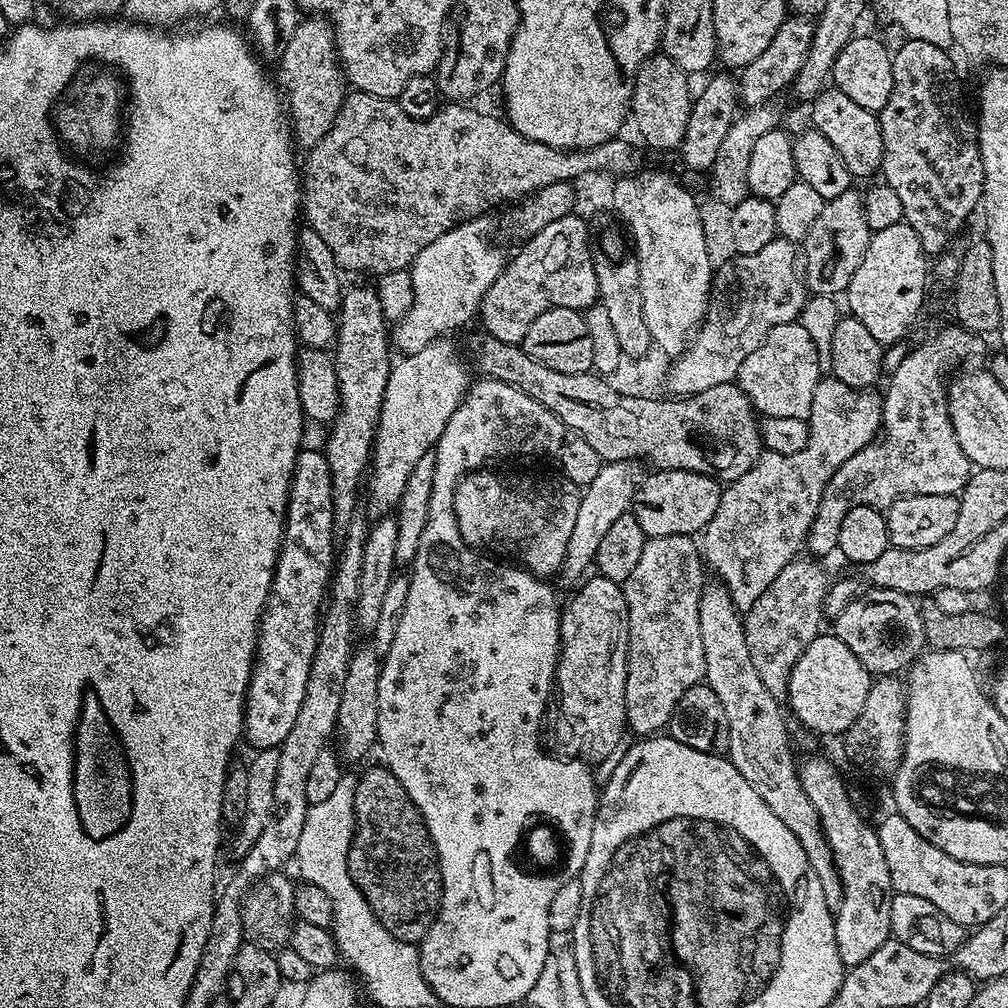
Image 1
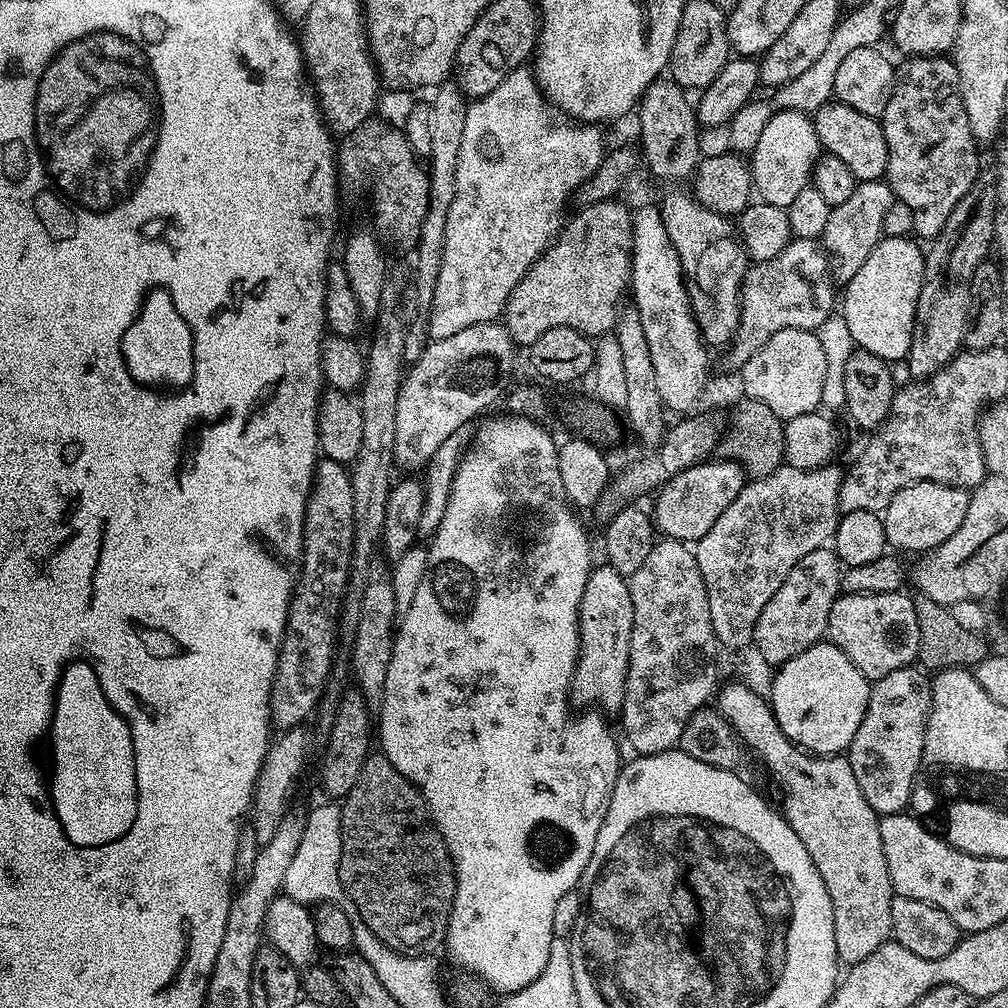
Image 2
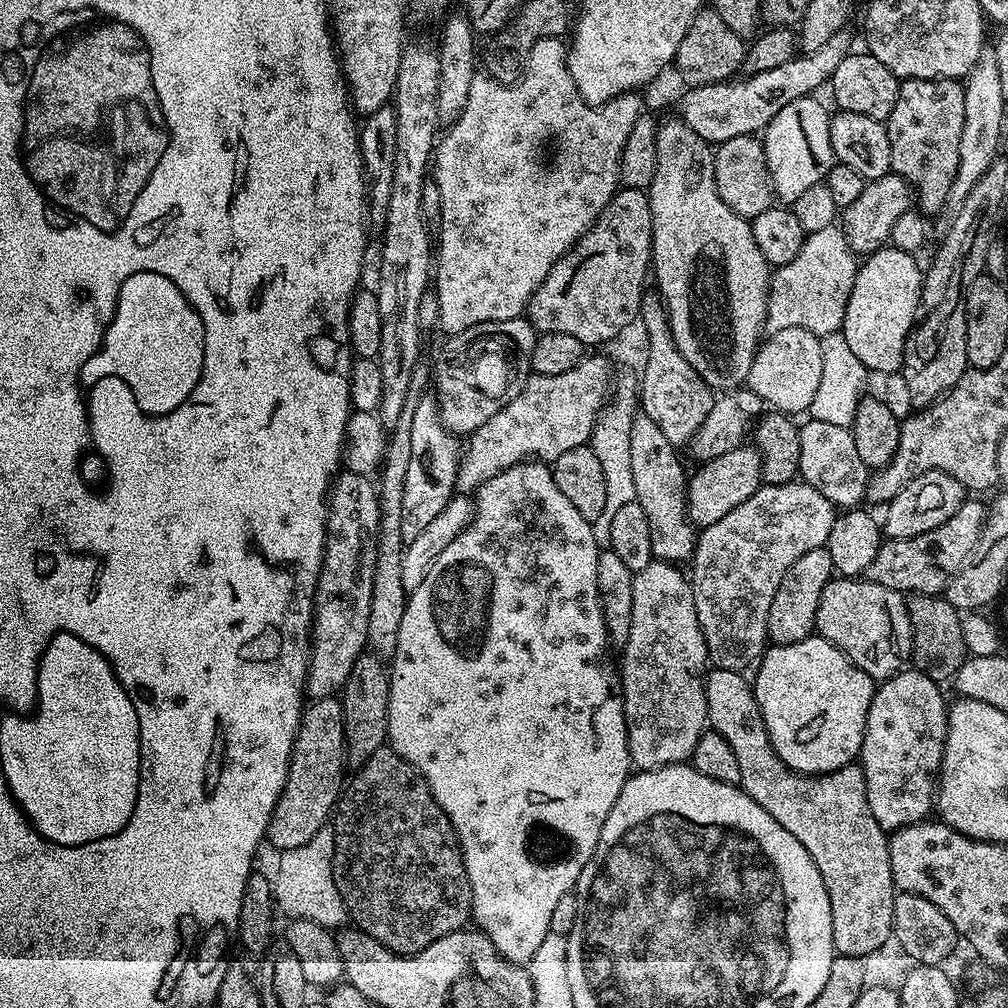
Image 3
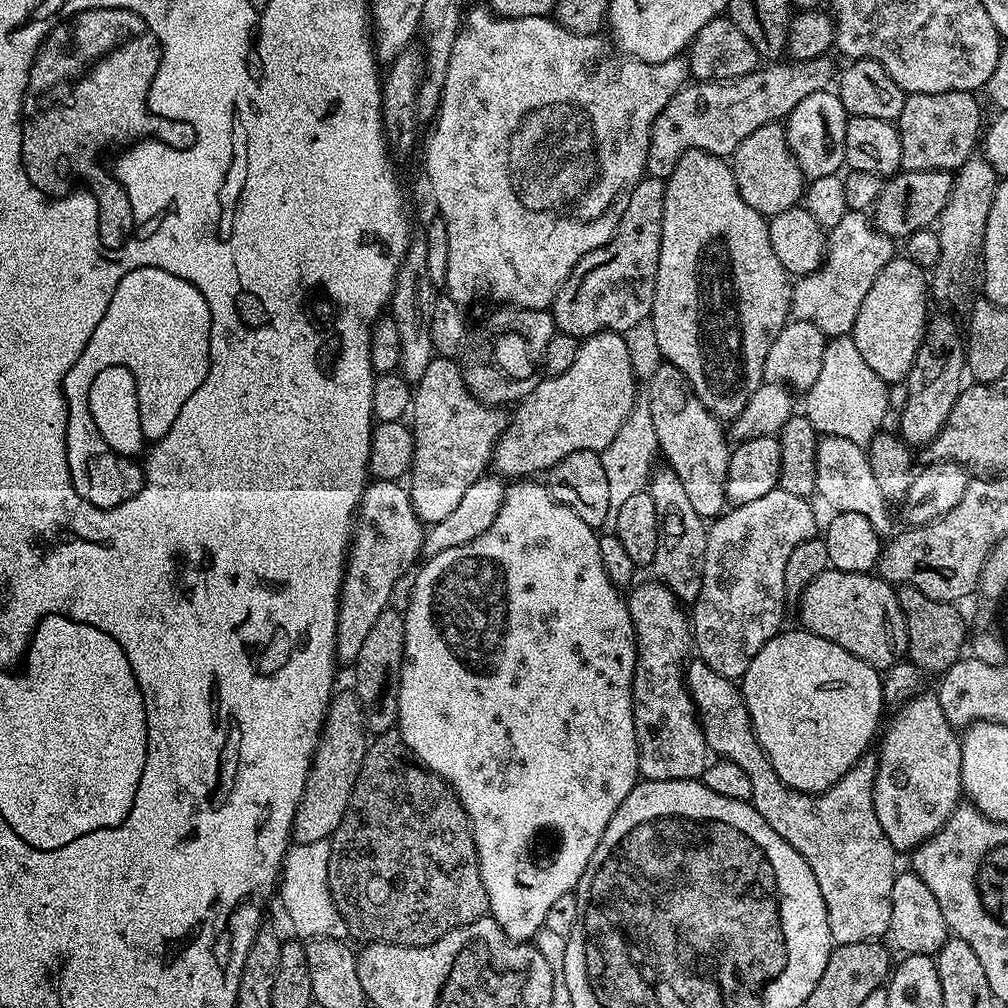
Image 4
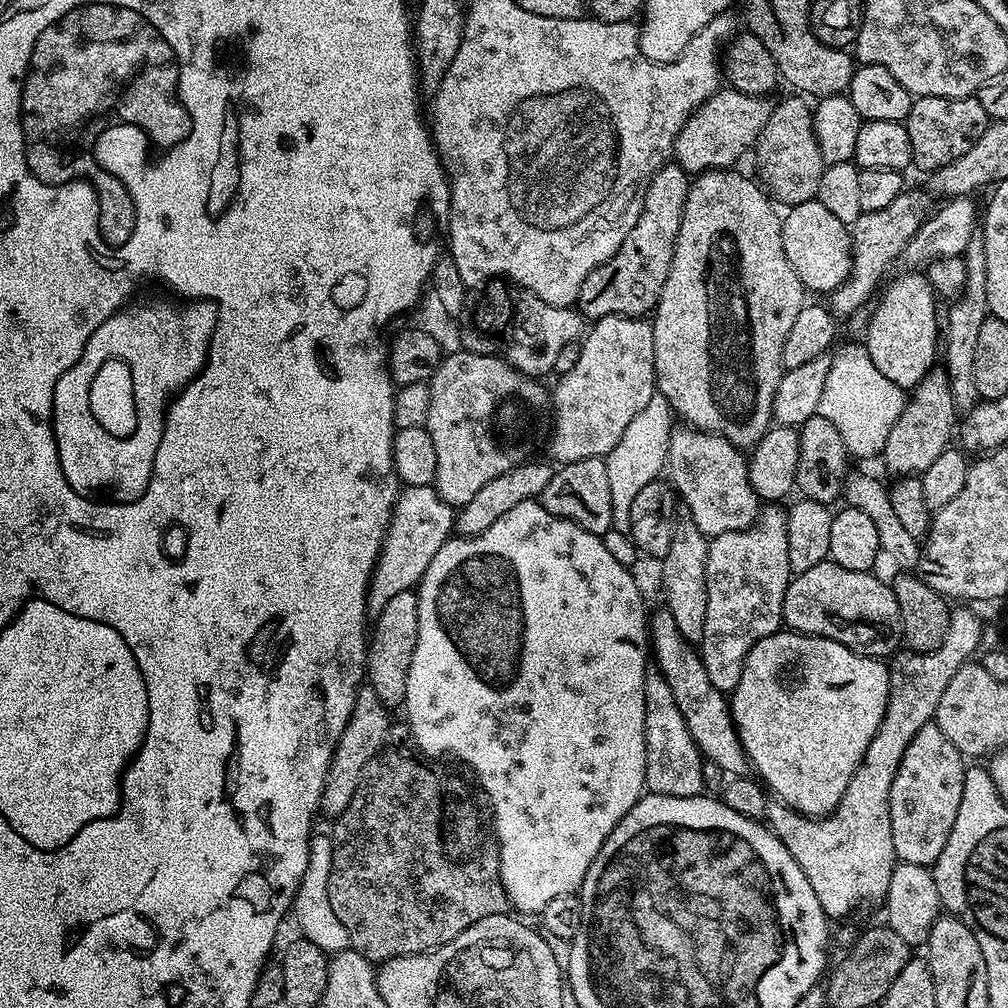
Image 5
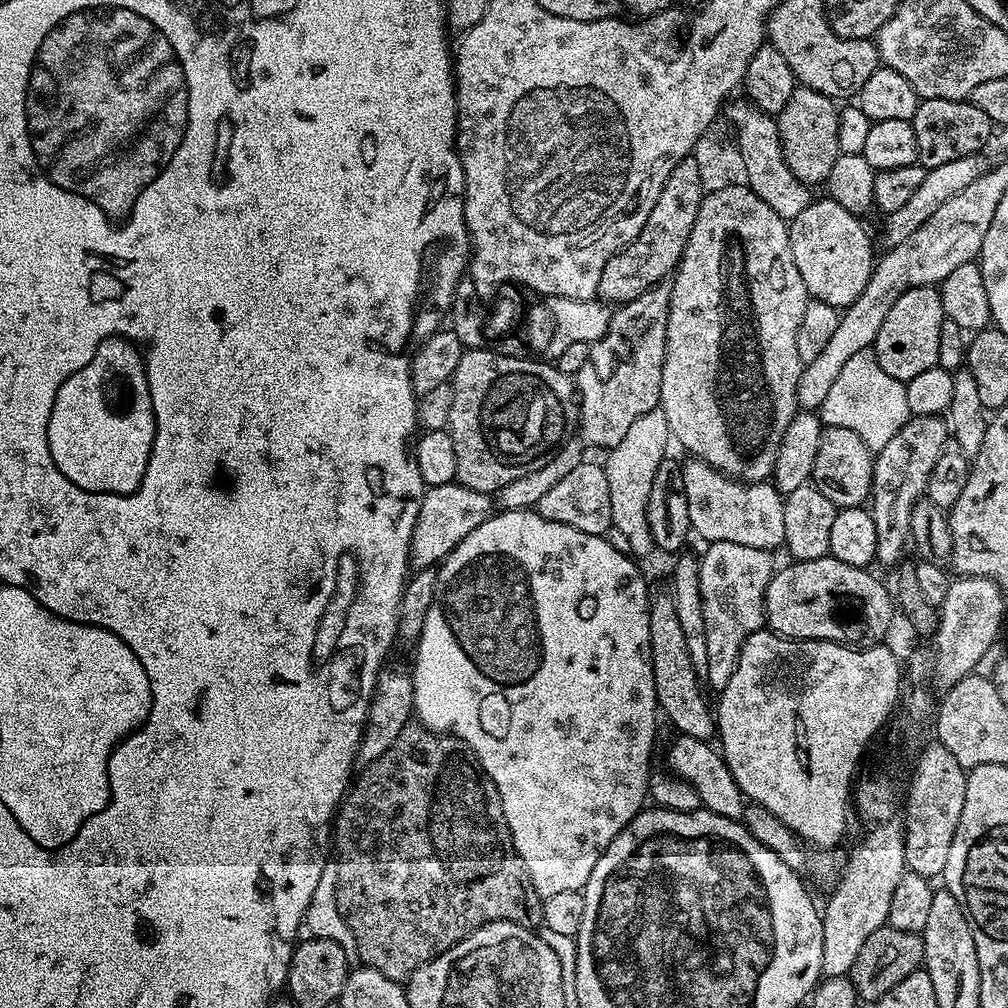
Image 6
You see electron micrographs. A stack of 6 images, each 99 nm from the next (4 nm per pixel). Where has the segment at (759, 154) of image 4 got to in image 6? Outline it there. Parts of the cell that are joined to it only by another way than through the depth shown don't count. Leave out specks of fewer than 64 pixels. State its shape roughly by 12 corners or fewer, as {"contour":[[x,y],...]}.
{"contour":[[798,86],[775,117],[794,178],[823,185],[838,146],[837,101]]}

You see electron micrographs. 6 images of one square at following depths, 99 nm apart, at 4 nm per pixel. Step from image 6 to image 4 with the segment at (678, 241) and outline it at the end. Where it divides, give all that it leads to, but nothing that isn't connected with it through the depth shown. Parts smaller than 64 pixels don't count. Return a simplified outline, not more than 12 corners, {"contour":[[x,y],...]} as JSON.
{"contour":[[645,175],[610,242],[550,309],[577,338],[651,317],[664,180]]}

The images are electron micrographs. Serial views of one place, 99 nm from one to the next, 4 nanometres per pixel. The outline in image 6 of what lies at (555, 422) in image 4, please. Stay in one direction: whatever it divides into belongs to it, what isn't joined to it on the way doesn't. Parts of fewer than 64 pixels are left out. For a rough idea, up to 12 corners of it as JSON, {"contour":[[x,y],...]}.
{"contour":[[671,283],[612,313],[574,383],[611,450],[658,407]]}

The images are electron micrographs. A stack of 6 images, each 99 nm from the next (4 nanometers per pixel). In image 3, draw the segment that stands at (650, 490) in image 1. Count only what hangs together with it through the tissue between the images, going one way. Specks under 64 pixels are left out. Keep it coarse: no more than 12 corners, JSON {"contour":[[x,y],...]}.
{"contour":[[755,446],[705,459],[688,476],[700,530],[764,484]]}

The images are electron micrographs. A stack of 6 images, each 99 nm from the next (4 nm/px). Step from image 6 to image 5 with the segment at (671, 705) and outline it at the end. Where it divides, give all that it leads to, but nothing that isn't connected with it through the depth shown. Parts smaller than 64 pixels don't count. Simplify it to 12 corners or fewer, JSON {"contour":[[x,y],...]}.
{"contour":[[665,606],[650,656],[707,763],[747,777],[748,756],[699,651]]}

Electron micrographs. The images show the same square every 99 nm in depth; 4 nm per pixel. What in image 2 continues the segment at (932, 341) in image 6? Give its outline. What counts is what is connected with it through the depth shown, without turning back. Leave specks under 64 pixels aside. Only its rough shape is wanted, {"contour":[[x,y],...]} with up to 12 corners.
{"contour":[[884,236],[843,285],[859,351],[907,357],[926,259]]}

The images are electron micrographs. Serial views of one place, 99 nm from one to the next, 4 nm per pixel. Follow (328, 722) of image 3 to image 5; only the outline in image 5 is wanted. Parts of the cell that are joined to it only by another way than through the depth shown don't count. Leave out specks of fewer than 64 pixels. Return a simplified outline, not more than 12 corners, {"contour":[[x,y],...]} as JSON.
{"contour":[[361,686],[332,761],[320,812],[350,806],[362,770],[389,743],[390,709]]}

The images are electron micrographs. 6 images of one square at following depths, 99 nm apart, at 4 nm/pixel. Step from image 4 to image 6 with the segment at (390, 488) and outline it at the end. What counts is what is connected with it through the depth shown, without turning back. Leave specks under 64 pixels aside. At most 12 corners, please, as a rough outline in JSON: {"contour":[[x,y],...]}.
{"contour":[[428,488],[408,551],[430,568],[493,512],[487,492]]}

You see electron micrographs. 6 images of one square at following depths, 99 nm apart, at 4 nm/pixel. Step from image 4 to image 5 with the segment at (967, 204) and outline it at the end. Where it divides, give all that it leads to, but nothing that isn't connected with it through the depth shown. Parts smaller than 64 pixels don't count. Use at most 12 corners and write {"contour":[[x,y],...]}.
{"contour":[[983,239],[962,259],[966,286],[949,303],[942,328],[942,366],[956,411],[980,400],[974,349],[986,302]]}

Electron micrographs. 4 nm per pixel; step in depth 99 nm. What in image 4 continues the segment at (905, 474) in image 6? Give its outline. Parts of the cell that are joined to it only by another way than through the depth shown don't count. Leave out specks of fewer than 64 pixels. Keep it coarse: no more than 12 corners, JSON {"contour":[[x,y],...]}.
{"contour":[[951,315],[929,319],[906,381],[898,435],[927,446],[966,376]]}

